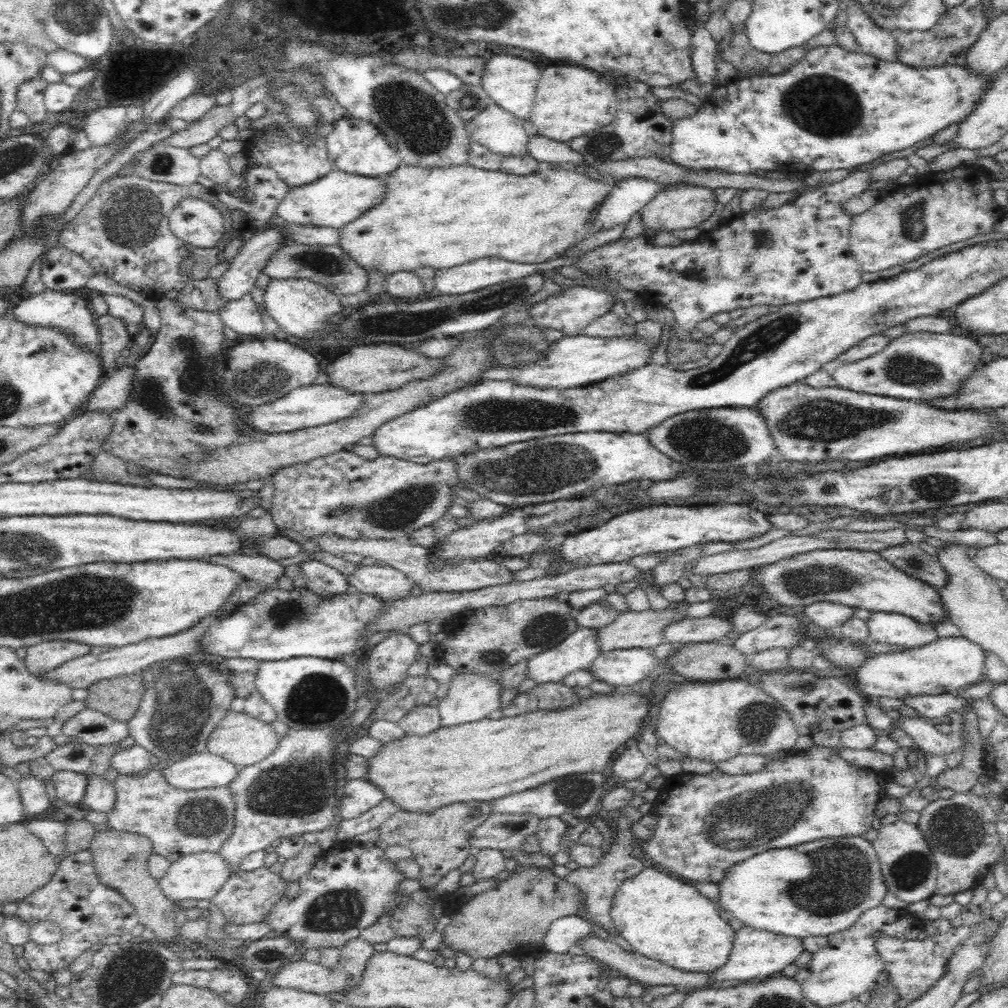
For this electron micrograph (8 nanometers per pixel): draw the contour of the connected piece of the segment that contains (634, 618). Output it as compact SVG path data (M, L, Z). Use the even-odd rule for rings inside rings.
M686 602L682 608L642 612L624 611L608 626L596 629L600 653L626 648L654 648L664 642L662 628L686 617Z

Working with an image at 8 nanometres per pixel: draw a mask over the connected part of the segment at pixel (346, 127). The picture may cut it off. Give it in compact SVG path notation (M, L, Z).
M349 115L334 123L332 132L325 136L325 144L334 169L350 174L382 178L394 172L394 169L402 163L396 149L388 144L382 131L374 123Z

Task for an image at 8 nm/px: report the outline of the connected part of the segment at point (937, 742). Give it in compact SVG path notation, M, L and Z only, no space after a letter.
M914 716L914 718L903 717L898 719L894 725L910 736L910 739L913 740L914 749L920 749L924 753L944 757L949 752L961 753L962 746L965 744L957 729L949 736L948 734L942 734L935 728L933 722L920 716Z

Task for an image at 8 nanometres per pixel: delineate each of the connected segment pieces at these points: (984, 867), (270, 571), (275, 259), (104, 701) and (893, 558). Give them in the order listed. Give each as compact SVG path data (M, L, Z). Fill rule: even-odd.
M969 792L956 793L952 798L938 797L930 800L919 814L917 828L934 853L937 864L935 894L955 895L978 887L996 864L1002 848L996 829L998 816L986 798Z
M214 554L196 558L202 562L210 562L230 568L231 571L250 580L259 582L264 589L277 586L278 578L284 574L285 567L262 554L257 556L234 554Z
M294 241L284 244L274 252L263 269L270 279L306 279L320 284L326 290L338 294L356 294L364 291L368 284L367 271L351 261L340 245L320 246L316 244L298 244Z
M134 673L100 680L87 690L87 708L127 724L138 709L144 687L140 674Z
M907 541L876 550L876 553L898 570L931 584L936 589L946 584L946 571L938 563L938 557L926 553L918 544Z

